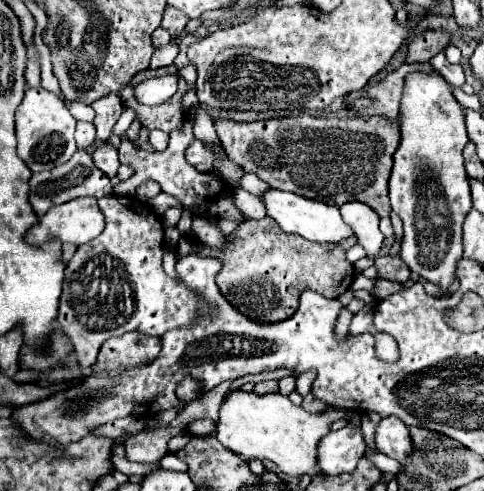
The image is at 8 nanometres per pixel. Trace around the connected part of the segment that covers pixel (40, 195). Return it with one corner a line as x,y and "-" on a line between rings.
77,150
73,154
73,158
69,162
65,162
63,166
55,166
49,172
37,172
31,176
31,192
29,192
29,202
35,210
35,214
41,218
51,204
59,204
59,202
69,202
73,198
79,196
93,196
93,198
103,198
103,196
111,196
113,194
113,186
107,178
107,174
103,174
95,164
93,158
87,150

